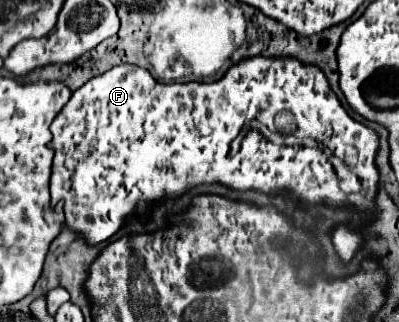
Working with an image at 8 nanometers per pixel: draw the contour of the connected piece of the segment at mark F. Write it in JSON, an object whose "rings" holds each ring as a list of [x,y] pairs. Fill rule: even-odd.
{"rings":[[[294,56],[242,58],[216,82],[186,84],[162,84],[156,82],[146,68],[120,64],[90,78],[84,86],[74,90],[68,104],[50,124],[50,132],[50,148],[54,150],[50,206],[54,208],[60,200],[64,202],[64,226],[80,236],[88,246],[96,246],[112,238],[128,222],[128,218],[136,218],[140,224],[146,224],[156,204],[178,200],[198,184],[222,184],[238,192],[258,190],[266,196],[288,198],[304,210],[316,204],[342,208],[344,202],[344,206],[350,206],[352,202],[340,190],[340,180],[330,162],[330,156],[344,158],[348,144],[358,148],[358,162],[348,170],[356,174],[364,186],[358,194],[360,198],[356,198],[352,206],[356,208],[356,214],[366,216],[364,224],[370,224],[376,218],[376,194],[380,188],[380,170],[376,166],[380,142],[378,132],[348,116],[332,92],[328,78],[316,64],[304,64]],[[280,110],[290,110],[296,116],[294,132],[282,134],[276,130],[274,114]],[[246,122],[252,122],[252,128],[244,134],[238,154],[230,158],[230,142],[240,134]]]}

